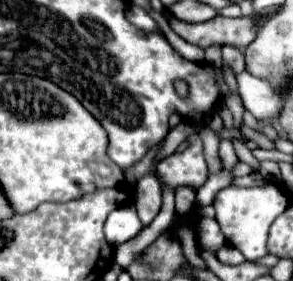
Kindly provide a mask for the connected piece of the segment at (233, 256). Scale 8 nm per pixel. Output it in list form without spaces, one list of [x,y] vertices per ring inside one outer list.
[[[222,245],[218,251],[216,251],[216,257],[220,259],[220,261],[224,261],[224,263],[242,263],[244,261],[244,257],[242,257],[242,253],[234,247],[234,245]]]

